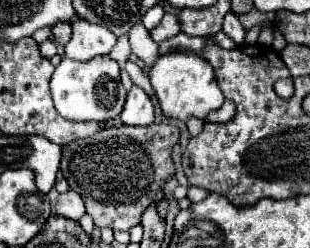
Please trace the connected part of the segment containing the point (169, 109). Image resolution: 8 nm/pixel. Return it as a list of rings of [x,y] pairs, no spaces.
[[[192,51],[166,53],[152,65],[148,77],[156,91],[160,107],[162,107],[164,115],[168,115],[168,117],[186,121],[188,117],[194,115],[194,117],[204,119],[208,115],[208,111],[220,109],[220,105],[224,103],[224,95],[214,77],[214,69],[198,53],[192,53]]]

